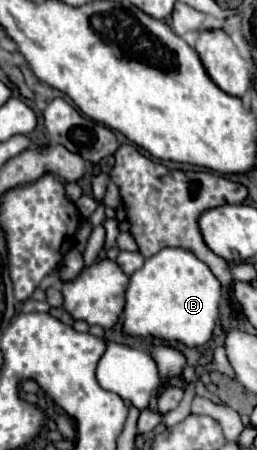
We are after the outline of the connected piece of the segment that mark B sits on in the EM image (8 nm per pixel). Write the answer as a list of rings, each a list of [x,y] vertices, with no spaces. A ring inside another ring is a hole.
[[[163,248],[145,260],[143,268],[131,274],[125,292],[123,336],[157,338],[165,342],[179,342],[187,348],[207,344],[217,320],[221,300],[219,282],[189,250]]]

